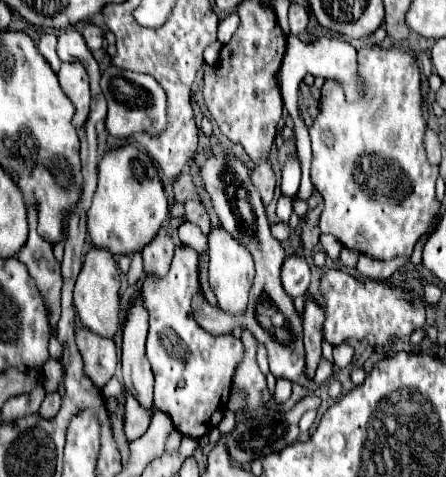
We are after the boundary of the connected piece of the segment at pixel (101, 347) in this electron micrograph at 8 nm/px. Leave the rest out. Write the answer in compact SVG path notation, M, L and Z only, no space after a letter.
M87 328L77 330L77 348L83 358L83 370L89 380L103 388L117 368L117 352L115 342L109 338L101 338Z

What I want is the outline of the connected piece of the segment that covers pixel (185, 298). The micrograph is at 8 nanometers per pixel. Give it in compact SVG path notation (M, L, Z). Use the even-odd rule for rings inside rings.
M187 246L175 248L175 256L171 262L169 274L161 282L143 282L143 286L141 286L143 304L149 312L147 358L151 362L153 376L155 376L155 408L169 414L169 418L173 420L173 426L183 436L191 436L191 438L201 438L201 436L209 434L209 430L215 428L219 424L219 420L223 418L225 404L227 404L229 390L231 390L231 380L233 380L235 368L239 366L237 362L241 362L241 352L243 352L241 340L237 340L233 336L211 336L195 322L193 308L191 308L191 296L197 292L199 292L197 254ZM185 366L197 368L199 370L197 374L201 374L201 376L193 374L191 370L187 372Z

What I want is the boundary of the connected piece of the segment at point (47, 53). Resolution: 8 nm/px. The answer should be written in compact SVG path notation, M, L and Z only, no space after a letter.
M45 32L45 34L41 34L41 36L35 40L35 44L37 44L39 54L43 54L43 58L45 58L45 60L51 64L51 68L57 72L57 70L59 70L59 66L61 66L59 58L57 58L57 52L55 52L57 36L55 36L55 34L51 34L51 32Z

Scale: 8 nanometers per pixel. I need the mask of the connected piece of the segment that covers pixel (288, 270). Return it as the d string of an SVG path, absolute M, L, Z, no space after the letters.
M299 254L285 256L283 266L281 266L281 284L283 284L283 290L291 298L303 296L307 292L309 278L311 278L311 272L309 272L309 266L303 256L299 256Z

